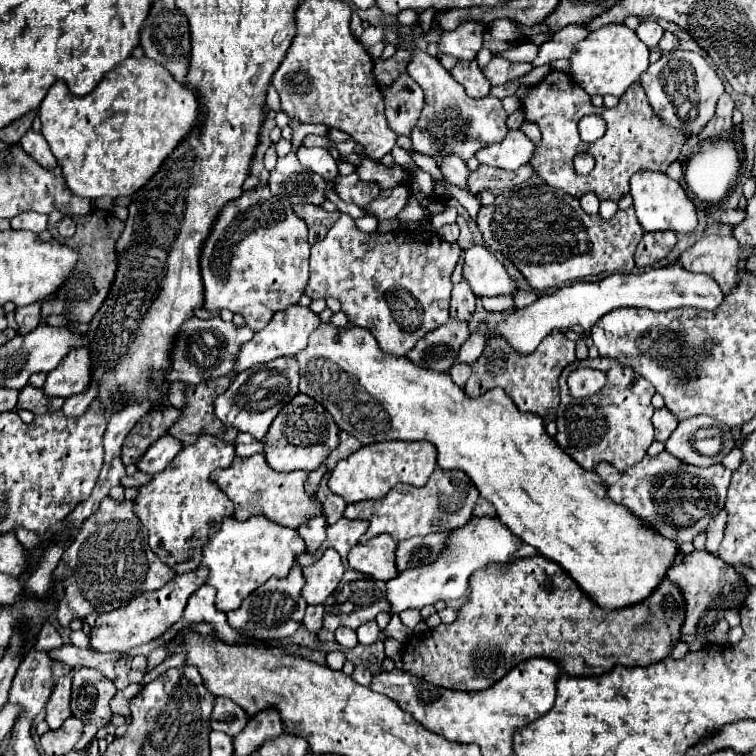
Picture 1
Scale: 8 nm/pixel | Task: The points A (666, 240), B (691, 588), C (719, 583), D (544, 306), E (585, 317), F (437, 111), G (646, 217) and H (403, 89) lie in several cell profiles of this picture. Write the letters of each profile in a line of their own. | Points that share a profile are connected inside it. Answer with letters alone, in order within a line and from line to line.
A
B C
D E
F
G
H

